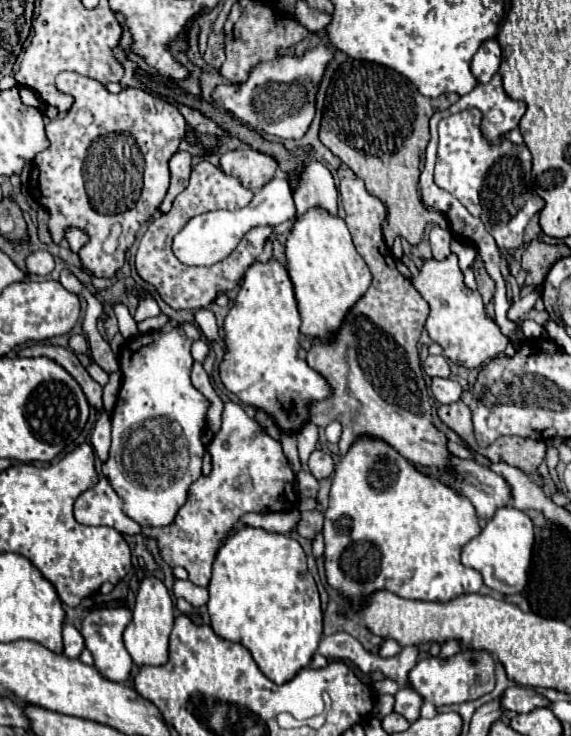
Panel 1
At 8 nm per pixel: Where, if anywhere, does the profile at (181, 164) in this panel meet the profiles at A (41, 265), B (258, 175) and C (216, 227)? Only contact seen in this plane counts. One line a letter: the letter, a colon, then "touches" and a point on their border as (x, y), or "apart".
A: apart
B: apart
C: apart

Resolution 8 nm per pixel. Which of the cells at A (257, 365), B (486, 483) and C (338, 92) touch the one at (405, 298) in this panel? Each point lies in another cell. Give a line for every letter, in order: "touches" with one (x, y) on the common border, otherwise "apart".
A: touches (325, 380)
B: touches (434, 466)
C: touches (371, 193)

